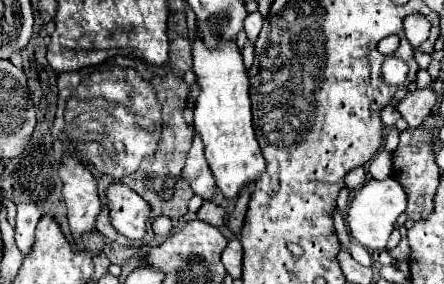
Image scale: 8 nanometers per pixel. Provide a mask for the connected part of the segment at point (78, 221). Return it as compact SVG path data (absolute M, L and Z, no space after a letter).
M65 155L59 167L63 179L63 197L67 203L67 219L71 225L71 235L75 241L85 233L95 233L95 221L103 207L97 195L95 177L73 157Z

